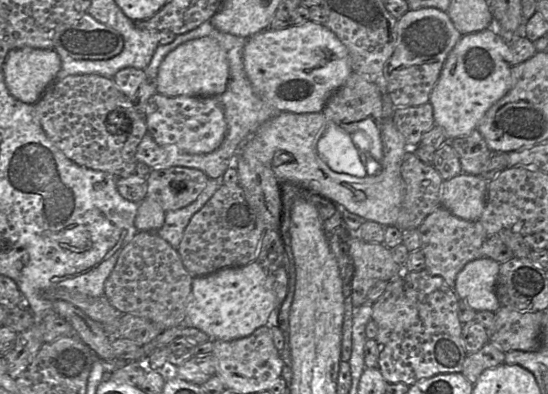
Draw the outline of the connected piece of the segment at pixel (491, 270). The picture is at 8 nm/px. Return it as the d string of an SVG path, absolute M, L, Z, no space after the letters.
M489 258L475 259L458 273L454 291L474 310L496 312L501 303L496 295L500 263Z

